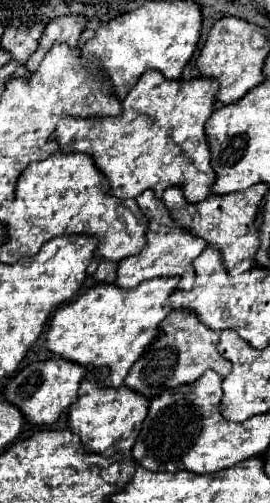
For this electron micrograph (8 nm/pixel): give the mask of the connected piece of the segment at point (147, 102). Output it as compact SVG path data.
M146 71L126 95L118 117L94 121L86 117L64 117L54 137L60 141L62 151L94 155L98 169L110 179L112 195L116 197L138 197L146 189L154 189L162 197L168 187L182 185L186 201L204 201L216 181L204 131L204 123L214 111L216 95L218 83L212 77L184 81L166 79L158 71Z

